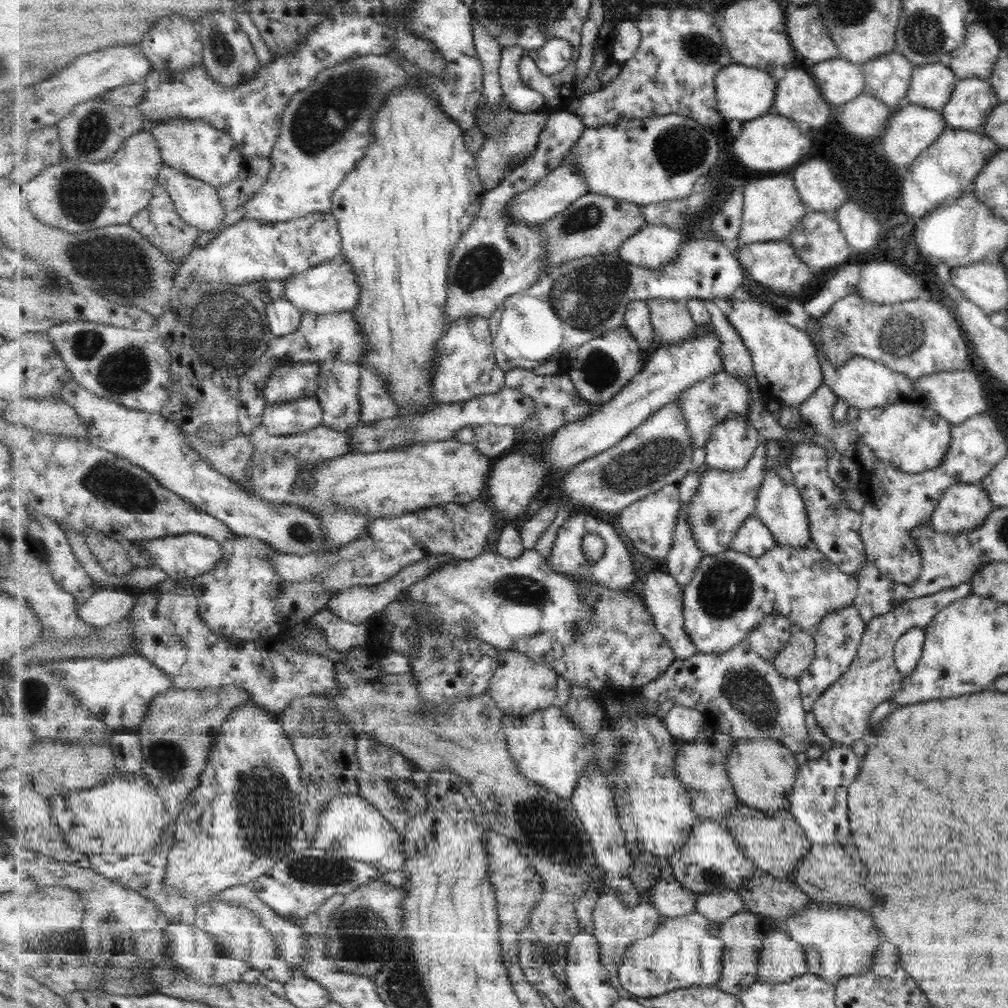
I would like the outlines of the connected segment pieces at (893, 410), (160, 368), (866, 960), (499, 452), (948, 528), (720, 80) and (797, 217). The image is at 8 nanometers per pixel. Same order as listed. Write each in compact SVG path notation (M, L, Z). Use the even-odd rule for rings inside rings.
M895 402L859 410L853 427L877 459L905 474L921 473L939 466L950 441L950 424L934 410L913 402Z
M86 320L51 327L49 338L69 367L72 380L101 398L133 410L162 412L171 390L171 354L160 331L126 329Z
M809 901L803 912L798 912L784 923L784 929L793 940L804 946L807 971L833 986L849 975L865 973L879 946L877 930L873 928L873 920L867 912L838 904Z
M475 425L463 427L454 438L476 446L483 454L496 460L511 451L511 446L517 442L517 430L515 425Z
M955 484L941 493L929 523L937 533L966 532L979 526L991 510L993 506L979 485Z
M734 63L725 66L716 78L717 98L719 98L719 106L721 106L721 114L729 120L749 121L754 118L769 113L776 101L778 81L773 80L773 76L765 70L759 70L756 67L744 66L740 63Z
M771 176L751 180L747 184L744 197L743 226L738 243L733 244L738 249L754 242L789 241L790 234L802 225L805 213L808 211L791 176Z

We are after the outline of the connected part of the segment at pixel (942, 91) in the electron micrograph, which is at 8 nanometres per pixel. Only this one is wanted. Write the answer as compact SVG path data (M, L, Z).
M944 62L912 66L906 100L911 104L940 112L950 98L956 79Z

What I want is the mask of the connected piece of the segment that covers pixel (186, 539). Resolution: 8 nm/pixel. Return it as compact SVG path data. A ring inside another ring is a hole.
M199 534L159 537L157 540L141 541L138 544L141 544L141 549L149 551L149 555L152 555L152 558L154 558L156 566L163 569L170 578L176 578L177 576L201 576L209 572L214 566L218 566L218 562L221 562L223 557L227 557L224 556L225 551L223 551L221 543Z

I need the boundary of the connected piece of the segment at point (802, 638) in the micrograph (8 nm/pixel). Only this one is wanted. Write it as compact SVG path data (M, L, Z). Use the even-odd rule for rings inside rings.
M795 626L792 631L789 642L772 661L782 675L799 682L814 657L814 642L811 633L805 632L800 626Z

